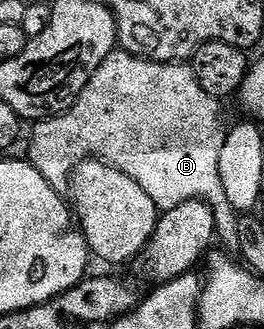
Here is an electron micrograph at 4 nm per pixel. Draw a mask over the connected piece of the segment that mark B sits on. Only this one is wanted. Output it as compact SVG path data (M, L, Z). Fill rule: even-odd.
M118 48L113 54L107 56L100 68L88 80L88 84L82 93L74 99L72 105L49 117L35 121L34 135L30 138L30 154L28 161L36 168L36 172L40 172L40 176L44 176L44 180L48 180L48 184L52 184L52 188L56 188L62 192L71 185L74 177L74 171L86 159L95 157L103 162L110 163L120 172L124 172L124 176L132 176L132 180L136 180L136 184L140 184L140 188L144 188L144 192L148 192L148 196L152 196L152 200L158 206L159 211L165 212L176 208L185 202L207 202L214 210L216 216L216 226L218 228L217 237L222 238L230 244L237 243L238 240L238 220L239 213L232 208L232 204L228 204L228 196L224 196L224 184L220 180L220 148L224 148L224 140L226 139L226 130L222 126L222 110L219 99L213 98L208 92L204 92L204 88L200 88L200 80L196 80L193 69L189 65L178 66L177 61L172 62L155 62L149 56L139 56L130 54L129 51Z

